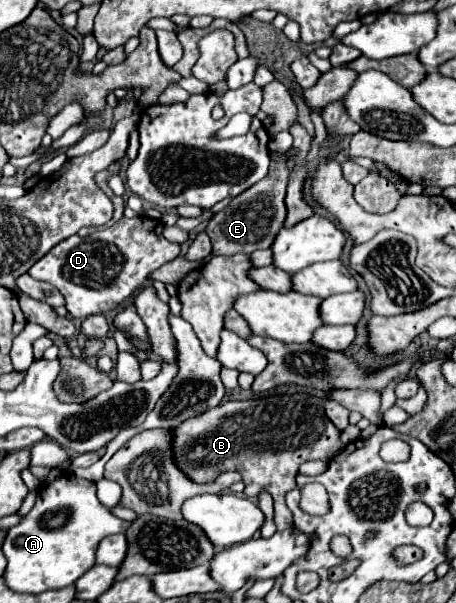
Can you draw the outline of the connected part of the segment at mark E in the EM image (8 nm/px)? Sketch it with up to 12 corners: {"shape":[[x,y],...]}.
{"shape":[[287,157],[207,223],[213,255],[269,249]]}

